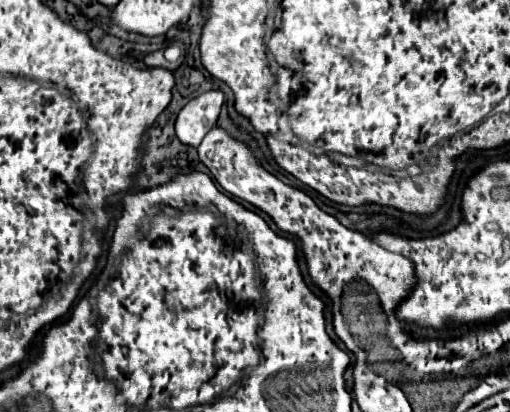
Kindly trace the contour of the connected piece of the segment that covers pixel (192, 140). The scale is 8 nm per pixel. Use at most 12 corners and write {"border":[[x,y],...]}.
{"border":[[205,92],[175,120],[177,138],[197,148],[215,126],[225,96]]}

